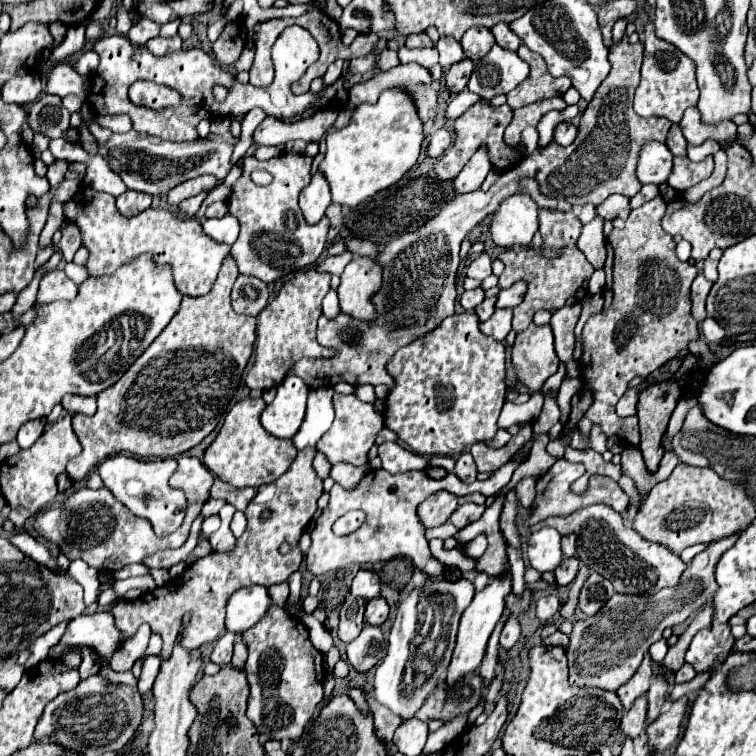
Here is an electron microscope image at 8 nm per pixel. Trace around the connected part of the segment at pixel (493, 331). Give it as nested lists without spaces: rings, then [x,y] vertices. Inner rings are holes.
[[[495,310],[487,322],[479,322],[479,330],[483,334],[491,334],[495,340],[503,342],[505,336],[511,332],[511,310]]]

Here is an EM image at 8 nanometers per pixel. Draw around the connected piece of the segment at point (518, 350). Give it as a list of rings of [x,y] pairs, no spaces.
[[[531,322],[531,326],[527,330],[517,332],[515,344],[511,346],[511,364],[513,364],[515,380],[519,384],[527,386],[529,392],[541,390],[543,382],[559,370],[559,358],[557,358],[555,348],[553,348],[553,332],[551,332],[551,326],[549,324],[537,326],[537,324]]]

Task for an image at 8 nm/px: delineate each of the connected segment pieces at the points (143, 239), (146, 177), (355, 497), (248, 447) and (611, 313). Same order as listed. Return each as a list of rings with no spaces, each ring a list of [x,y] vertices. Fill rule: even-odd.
[[[79,186],[79,192],[65,202],[63,214],[67,222],[73,222],[81,232],[81,244],[89,250],[85,268],[89,276],[105,276],[115,272],[123,264],[123,256],[137,256],[141,252],[153,252],[161,264],[171,264],[175,274],[175,286],[181,294],[203,296],[211,290],[221,262],[229,256],[229,246],[207,238],[201,224],[195,218],[185,218],[165,208],[147,208],[133,218],[125,218],[115,208],[115,198],[105,192],[97,192],[91,186]]]
[[[129,130],[125,134],[113,134],[103,146],[97,144],[97,154],[101,154],[113,172],[121,176],[125,186],[129,190],[139,190],[145,194],[165,194],[173,186],[191,180],[199,174],[213,174],[217,178],[225,178],[231,170],[231,144],[225,144],[221,140],[209,142],[209,140],[193,140],[193,142],[165,142],[155,136],[139,134],[135,130]]]
[[[517,458],[511,464],[505,464],[505,468],[499,468],[499,472],[495,472],[487,480],[475,480],[473,484],[463,484],[455,474],[447,474],[441,480],[431,480],[431,478],[423,476],[423,472],[417,472],[417,470],[409,470],[409,472],[401,472],[401,474],[389,474],[387,470],[371,470],[371,472],[367,472],[367,476],[359,482],[359,486],[353,492],[351,490],[343,492],[343,488],[339,484],[335,484],[329,492],[329,504],[323,508],[315,530],[311,532],[311,548],[305,556],[307,570],[315,576],[321,576],[329,570],[341,570],[355,562],[365,564],[365,562],[379,562],[379,560],[391,560],[395,556],[405,556],[405,558],[411,558],[413,564],[429,576],[443,574],[443,564],[439,564],[431,556],[427,540],[423,536],[425,528],[419,522],[417,512],[415,512],[417,504],[439,490],[447,490],[457,496],[479,492],[485,498],[491,498],[503,486],[509,484],[513,470],[521,462],[523,462],[523,458]],[[349,510],[365,512],[365,522],[347,536],[335,536],[331,530],[333,522]]]
[[[243,398],[237,402],[229,414],[225,416],[225,422],[215,438],[215,442],[205,452],[205,466],[219,476],[223,482],[245,488],[245,486],[263,486],[277,480],[281,474],[287,472],[287,466],[291,466],[291,460],[295,458],[297,450],[293,448],[291,440],[279,440],[265,432],[261,428],[259,416],[265,408],[265,402],[261,398]]]
[[[661,196],[645,202],[643,206],[631,210],[629,218],[625,220],[625,228],[613,228],[607,236],[607,248],[613,250],[613,282],[609,288],[611,296],[605,296],[603,310],[591,316],[583,328],[583,346],[585,352],[579,360],[583,386],[593,392],[593,406],[585,412],[585,416],[603,428],[605,436],[617,434],[621,440],[627,440],[629,430],[639,430],[637,416],[633,418],[619,418],[615,412],[617,400],[625,394],[627,382],[635,376],[647,376],[649,372],[657,370],[661,364],[671,360],[677,350],[687,348],[691,338],[699,336],[697,322],[691,316],[691,282],[697,276],[697,268],[689,262],[677,260],[675,254],[675,240],[661,228],[661,218],[665,214],[665,200]]]

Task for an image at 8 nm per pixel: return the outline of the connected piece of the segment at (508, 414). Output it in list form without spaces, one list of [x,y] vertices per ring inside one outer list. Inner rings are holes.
[[[539,392],[537,394],[531,394],[531,398],[525,404],[505,402],[505,406],[501,410],[501,416],[497,420],[497,426],[499,428],[509,428],[509,426],[519,424],[519,422],[537,420],[541,408],[543,408],[543,396]]]

